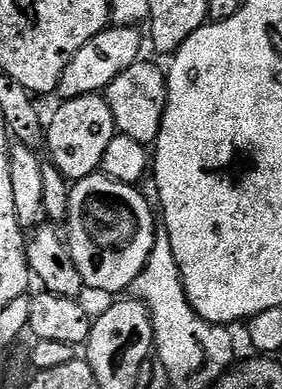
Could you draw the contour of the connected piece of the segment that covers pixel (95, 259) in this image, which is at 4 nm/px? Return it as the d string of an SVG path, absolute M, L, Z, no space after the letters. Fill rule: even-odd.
M102 173L74 180L68 197L65 242L71 251L73 265L77 265L77 270L81 273L84 287L105 289L113 296L118 296L130 289L135 278L141 273L141 269L145 269L149 261L149 253L153 249L157 215L153 207L151 212L146 197L139 190L138 186L113 181Z

